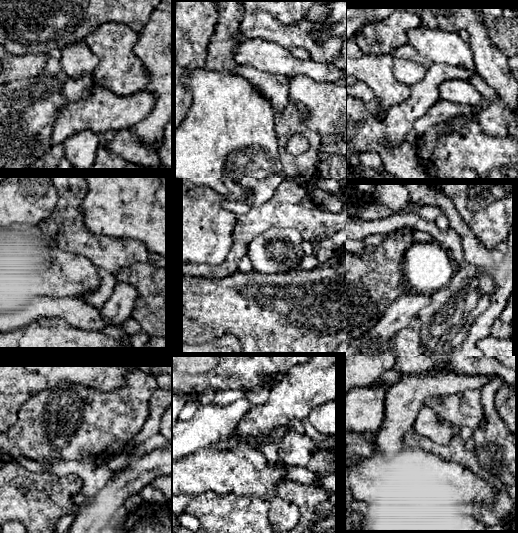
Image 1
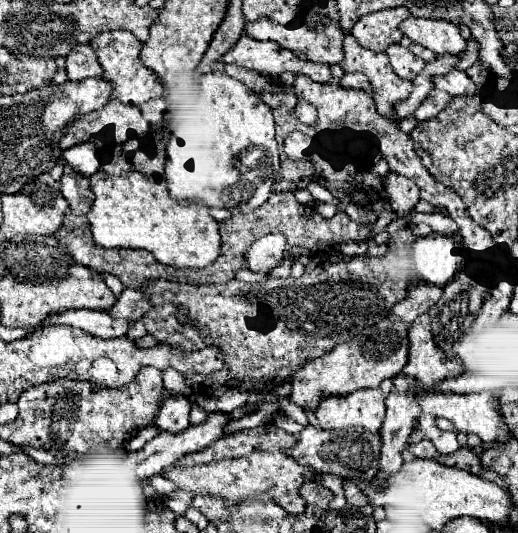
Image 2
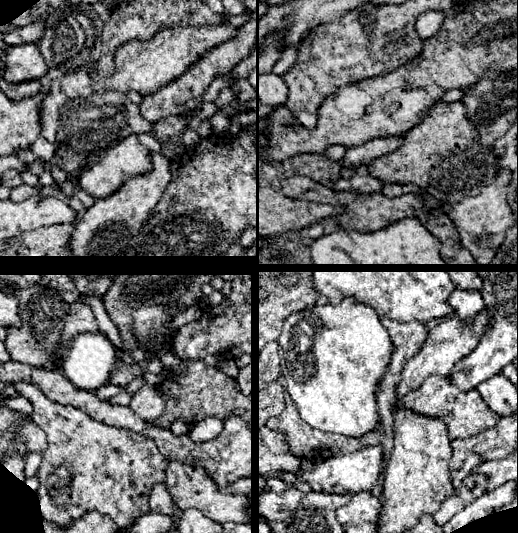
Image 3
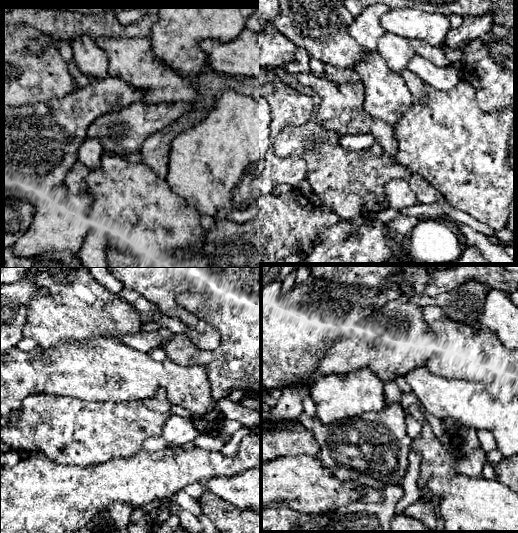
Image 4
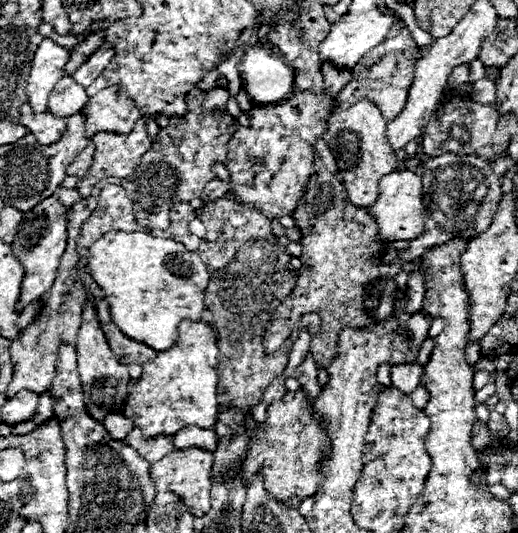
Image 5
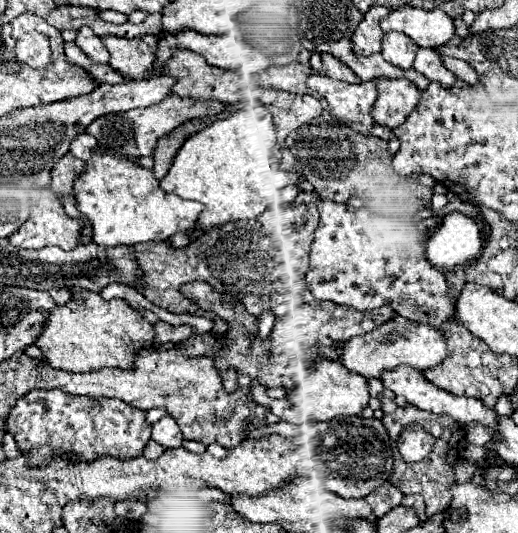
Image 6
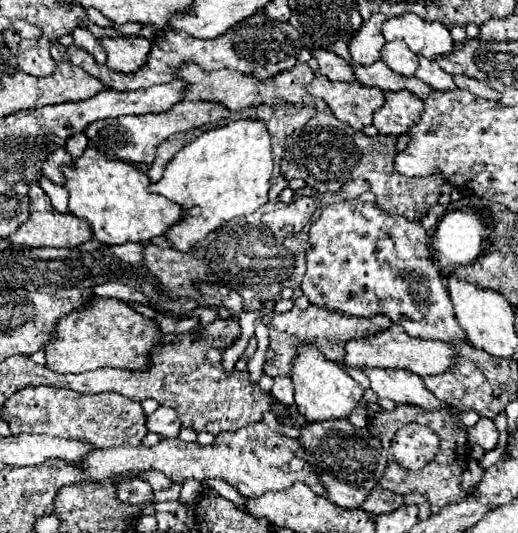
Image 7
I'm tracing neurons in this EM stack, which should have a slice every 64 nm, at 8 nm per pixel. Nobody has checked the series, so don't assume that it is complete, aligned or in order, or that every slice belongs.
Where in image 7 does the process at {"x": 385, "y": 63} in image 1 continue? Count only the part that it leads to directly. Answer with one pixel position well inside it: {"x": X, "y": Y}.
{"x": 402, "y": 108}

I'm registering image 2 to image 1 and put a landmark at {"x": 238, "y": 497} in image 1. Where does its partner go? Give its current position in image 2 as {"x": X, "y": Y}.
{"x": 249, "y": 496}

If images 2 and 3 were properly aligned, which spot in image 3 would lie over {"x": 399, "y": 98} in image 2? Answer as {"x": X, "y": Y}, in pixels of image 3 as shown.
{"x": 188, "y": 490}

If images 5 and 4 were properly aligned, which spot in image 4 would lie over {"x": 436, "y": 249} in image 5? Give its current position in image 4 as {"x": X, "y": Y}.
{"x": 307, "y": 435}

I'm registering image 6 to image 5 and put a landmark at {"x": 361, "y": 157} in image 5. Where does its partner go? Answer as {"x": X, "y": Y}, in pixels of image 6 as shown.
{"x": 380, "y": 350}

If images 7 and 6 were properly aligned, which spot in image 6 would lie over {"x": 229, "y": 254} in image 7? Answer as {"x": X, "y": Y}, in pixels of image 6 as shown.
{"x": 236, "y": 259}

